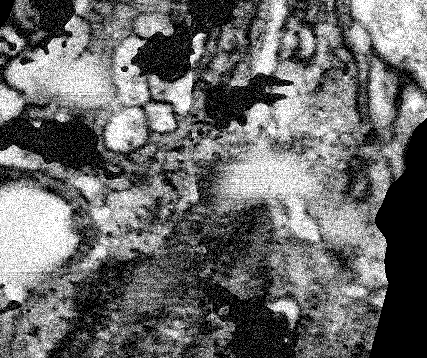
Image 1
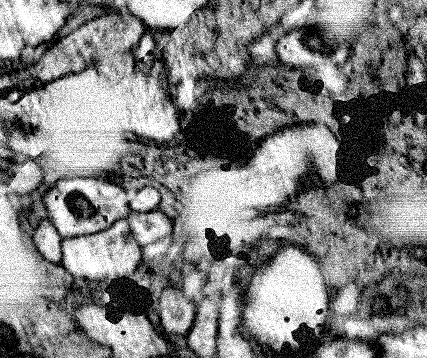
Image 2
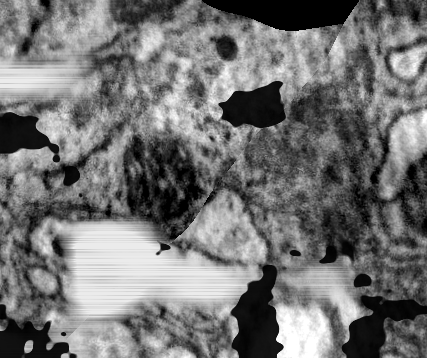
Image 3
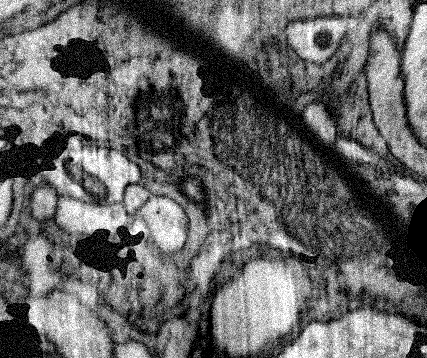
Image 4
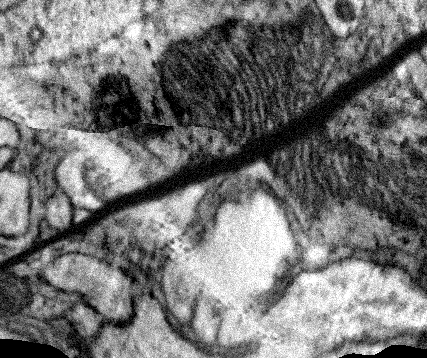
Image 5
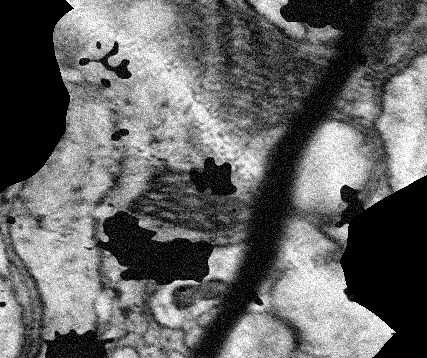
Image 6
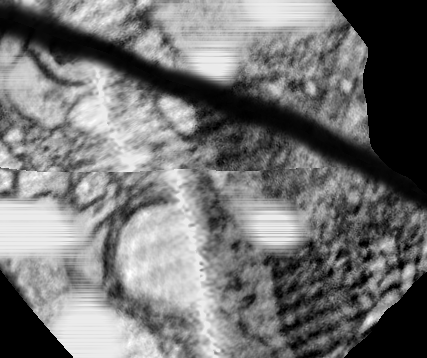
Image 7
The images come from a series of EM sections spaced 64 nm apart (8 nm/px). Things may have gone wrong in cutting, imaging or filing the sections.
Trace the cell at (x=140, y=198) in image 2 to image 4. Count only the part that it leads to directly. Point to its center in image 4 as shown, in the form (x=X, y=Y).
(x=136, y=195)

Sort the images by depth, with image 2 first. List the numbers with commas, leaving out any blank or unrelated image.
2, 7, 1, 5, 4, 6, 3

